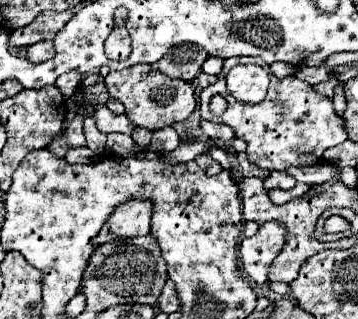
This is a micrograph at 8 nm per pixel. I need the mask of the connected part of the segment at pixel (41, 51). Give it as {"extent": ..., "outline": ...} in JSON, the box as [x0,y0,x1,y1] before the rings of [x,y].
{"extent":[27,42,55,64],"outline":[[[37,42],[37,44],[33,44],[33,46],[27,48],[27,60],[33,62],[33,64],[45,62],[45,60],[49,60],[53,56],[55,56],[53,42]]]}

